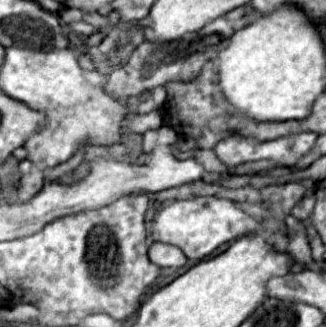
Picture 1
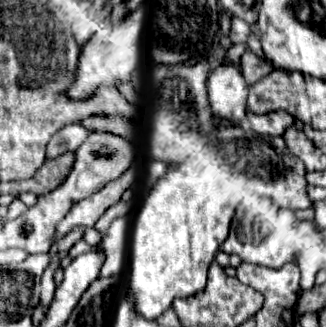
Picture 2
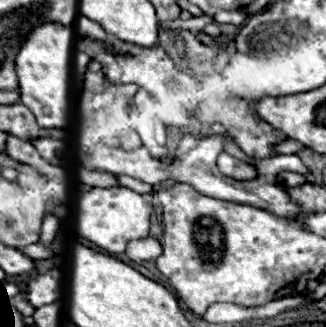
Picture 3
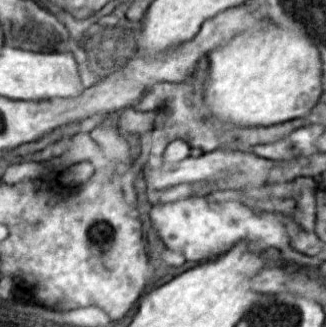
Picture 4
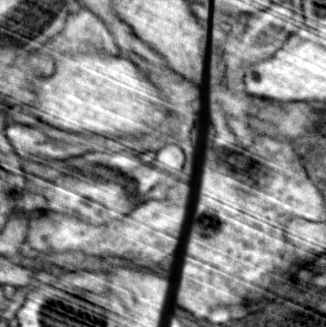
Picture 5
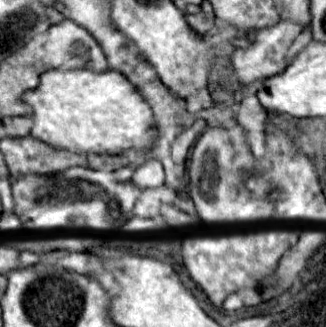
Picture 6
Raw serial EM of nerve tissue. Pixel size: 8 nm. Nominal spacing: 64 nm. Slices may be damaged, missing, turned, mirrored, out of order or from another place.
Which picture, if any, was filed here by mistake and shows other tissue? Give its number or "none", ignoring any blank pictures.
2

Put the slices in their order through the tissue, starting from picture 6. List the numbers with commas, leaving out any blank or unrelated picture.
6, 5, 4, 3, 1

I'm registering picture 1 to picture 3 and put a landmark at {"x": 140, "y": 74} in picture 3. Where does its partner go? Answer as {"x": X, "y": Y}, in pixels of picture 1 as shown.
{"x": 160, "y": 72}

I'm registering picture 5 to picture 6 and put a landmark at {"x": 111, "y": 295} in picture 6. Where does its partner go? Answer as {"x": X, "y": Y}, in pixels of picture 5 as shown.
{"x": 133, "y": 313}

